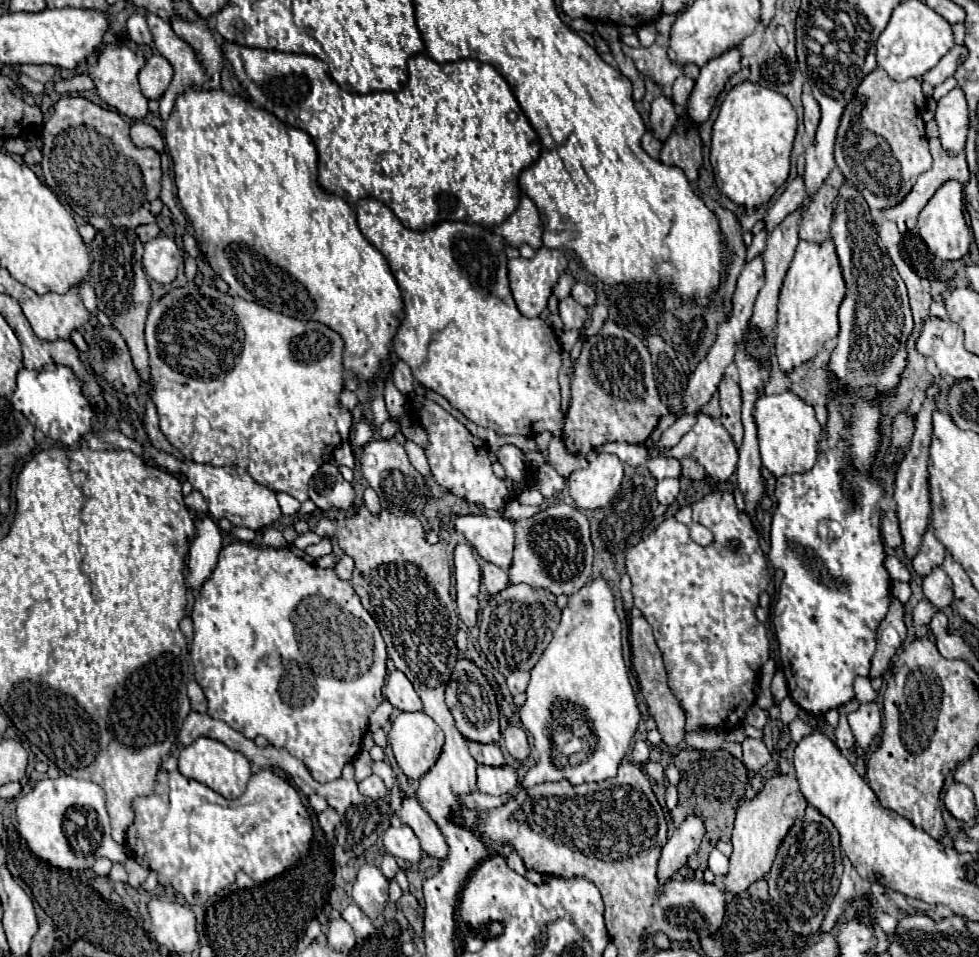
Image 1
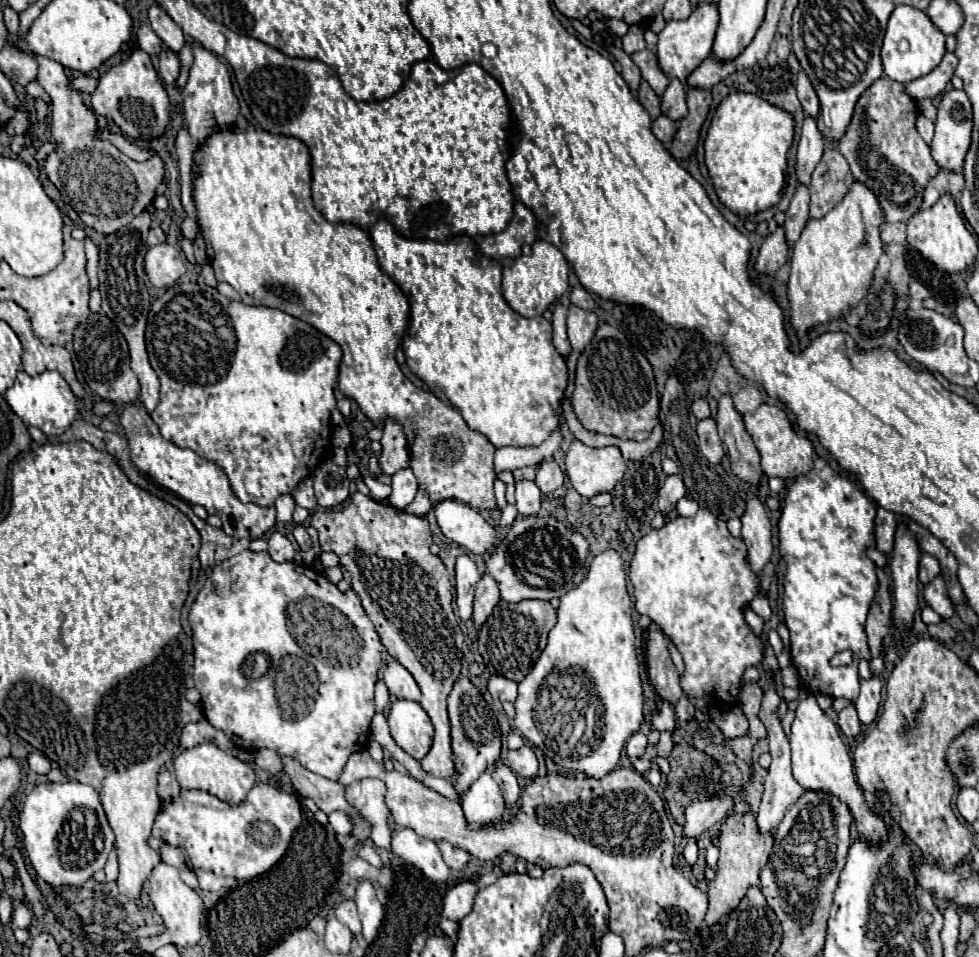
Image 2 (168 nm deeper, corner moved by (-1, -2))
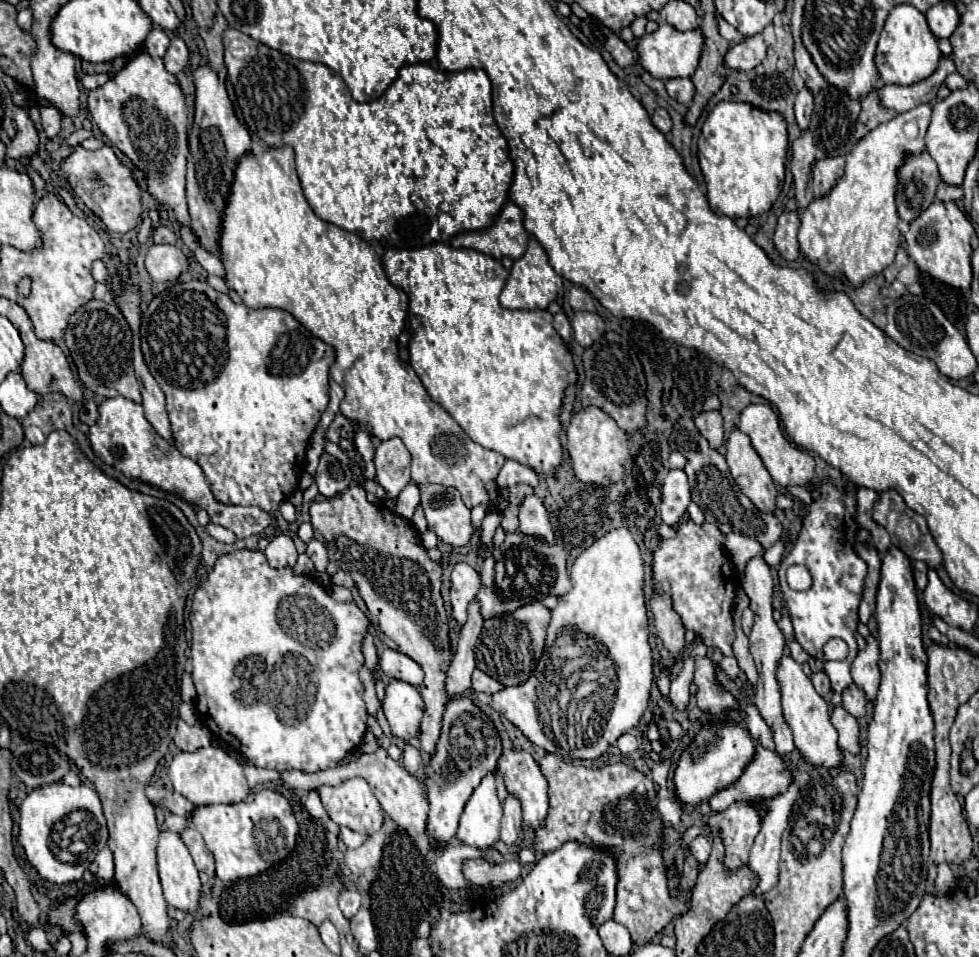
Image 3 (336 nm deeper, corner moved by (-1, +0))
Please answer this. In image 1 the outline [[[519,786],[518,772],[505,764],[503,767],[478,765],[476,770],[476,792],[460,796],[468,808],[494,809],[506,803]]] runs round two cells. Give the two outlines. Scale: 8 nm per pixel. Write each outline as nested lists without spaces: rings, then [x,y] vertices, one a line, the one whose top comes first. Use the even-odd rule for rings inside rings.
[[[505,764],[503,767],[478,765],[474,788],[478,793],[500,797],[512,796],[519,786],[518,772]]]
[[[471,792],[460,796],[462,804],[468,806],[468,808],[478,809],[494,809],[502,803],[506,803],[508,796],[494,797],[487,795],[486,793]]]

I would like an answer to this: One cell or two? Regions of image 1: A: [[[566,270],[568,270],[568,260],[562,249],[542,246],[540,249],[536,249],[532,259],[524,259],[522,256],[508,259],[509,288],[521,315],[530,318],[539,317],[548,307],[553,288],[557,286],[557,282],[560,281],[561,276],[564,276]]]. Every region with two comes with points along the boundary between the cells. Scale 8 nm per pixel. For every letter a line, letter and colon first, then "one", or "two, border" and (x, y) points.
A: one

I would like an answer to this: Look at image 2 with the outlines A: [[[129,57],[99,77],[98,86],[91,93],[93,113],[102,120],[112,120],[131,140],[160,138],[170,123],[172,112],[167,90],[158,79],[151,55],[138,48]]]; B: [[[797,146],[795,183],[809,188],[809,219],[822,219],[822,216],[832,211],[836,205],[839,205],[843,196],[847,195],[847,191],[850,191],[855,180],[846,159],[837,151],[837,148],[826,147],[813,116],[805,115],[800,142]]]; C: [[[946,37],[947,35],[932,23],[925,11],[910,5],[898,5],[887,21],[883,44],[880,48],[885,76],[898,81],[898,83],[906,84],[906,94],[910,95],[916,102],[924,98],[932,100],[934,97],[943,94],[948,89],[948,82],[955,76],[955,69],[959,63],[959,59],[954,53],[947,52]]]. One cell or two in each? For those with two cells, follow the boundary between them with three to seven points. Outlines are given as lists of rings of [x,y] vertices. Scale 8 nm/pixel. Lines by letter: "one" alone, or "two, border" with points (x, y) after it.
A: one
B: two, border (826, 147), (822, 152), (820, 160), (813, 168), (809, 187)
C: two, border (947, 52), (928, 72), (906, 84)

